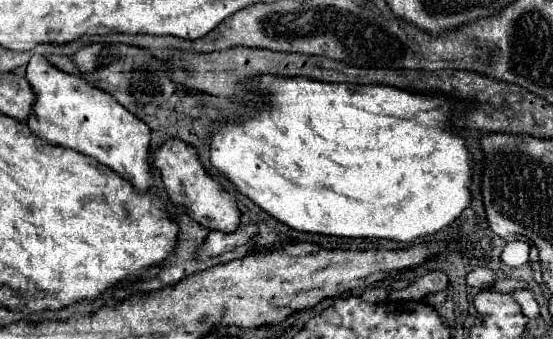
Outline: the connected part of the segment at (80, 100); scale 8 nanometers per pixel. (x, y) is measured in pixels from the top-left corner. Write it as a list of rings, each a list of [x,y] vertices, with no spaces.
[[[40,54],[30,58],[26,66],[26,80],[38,96],[34,110],[28,116],[28,126],[40,140],[92,156],[100,164],[118,172],[138,194],[148,192],[154,174],[148,164],[150,128],[142,120],[124,110],[124,106],[120,106],[114,98],[108,98],[104,90],[96,90],[96,86],[88,86],[84,78],[54,68]]]

